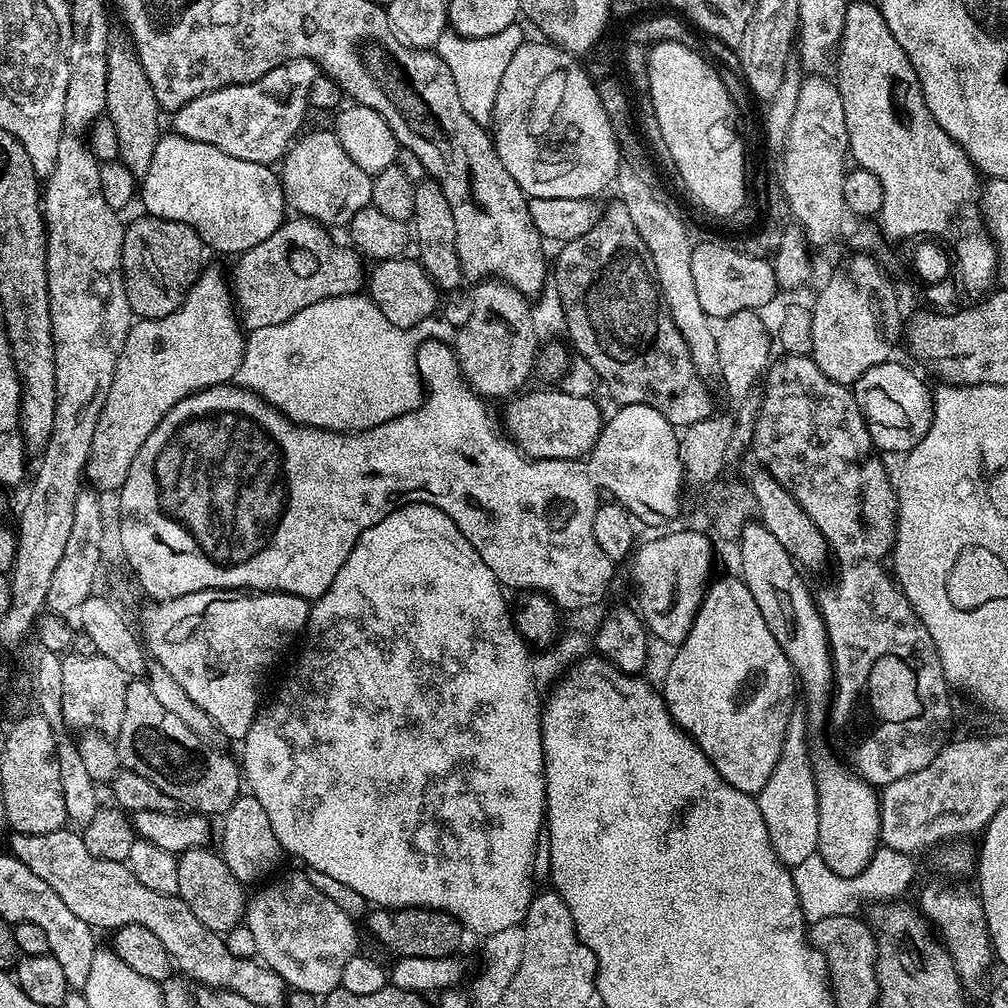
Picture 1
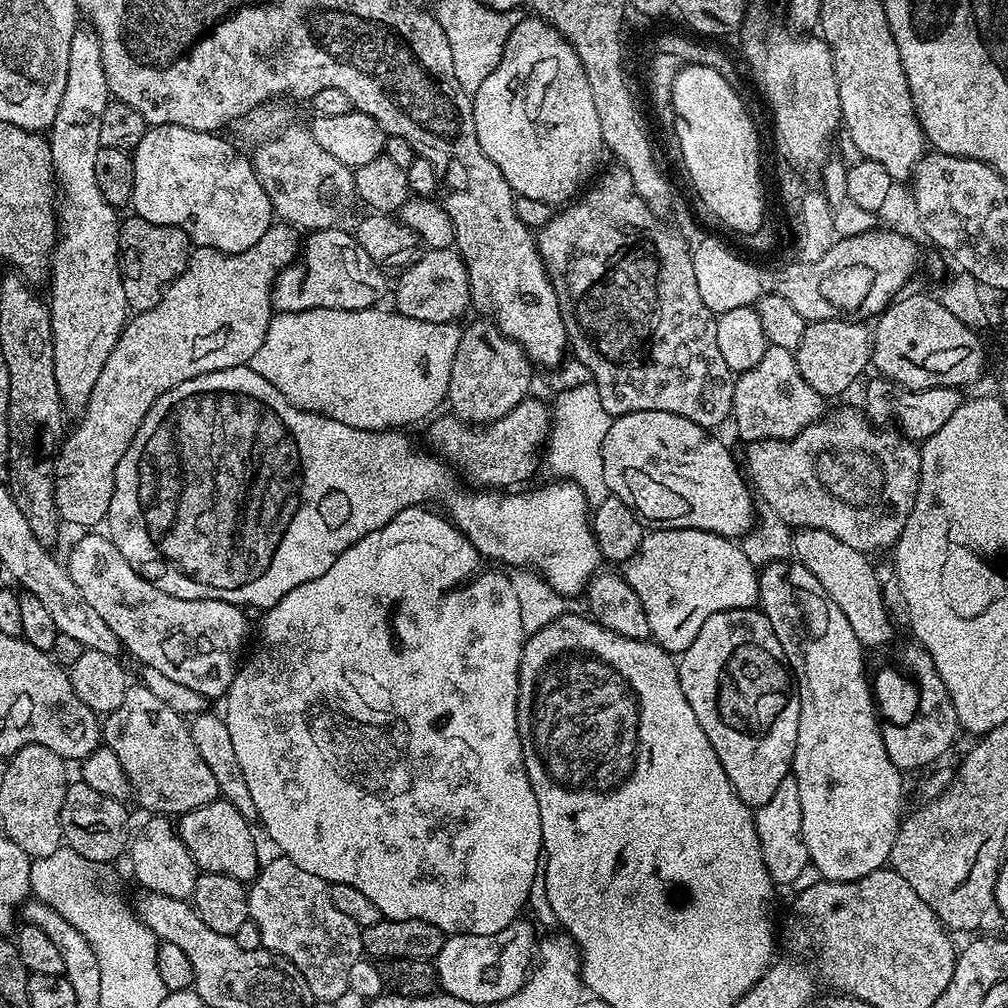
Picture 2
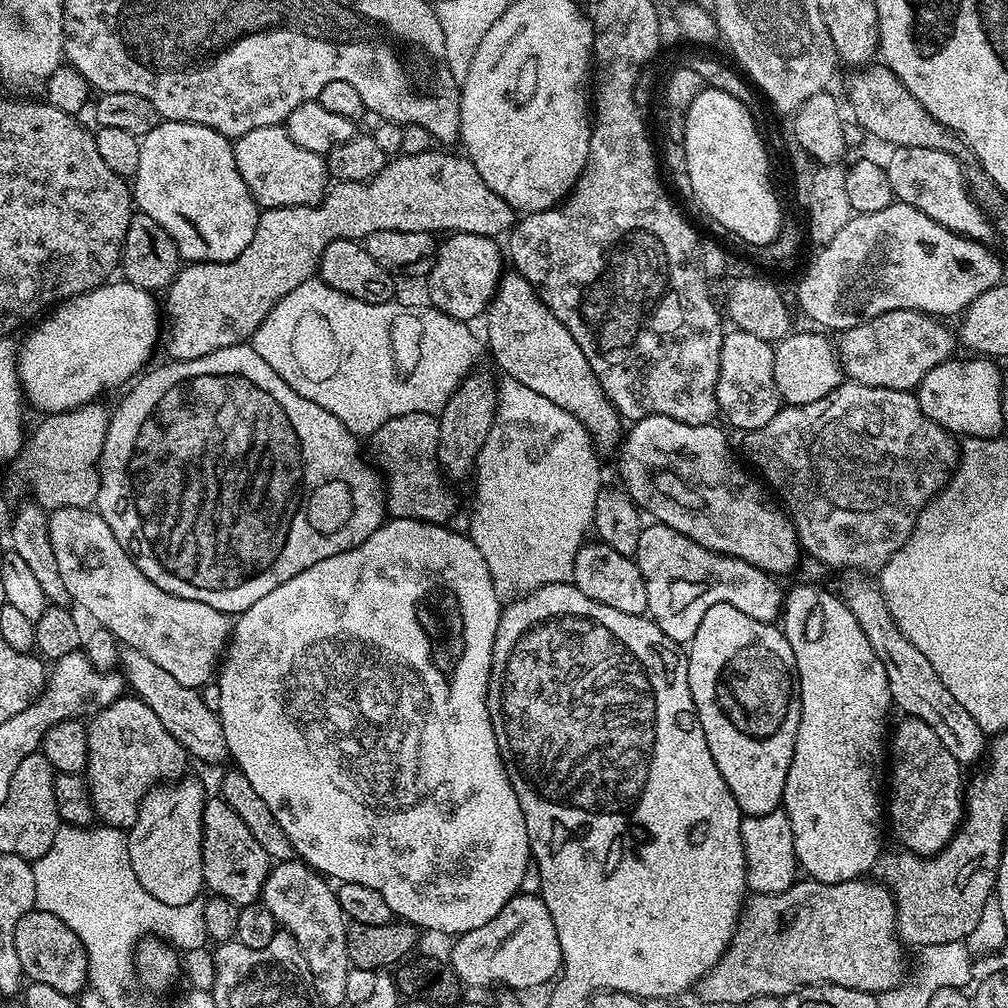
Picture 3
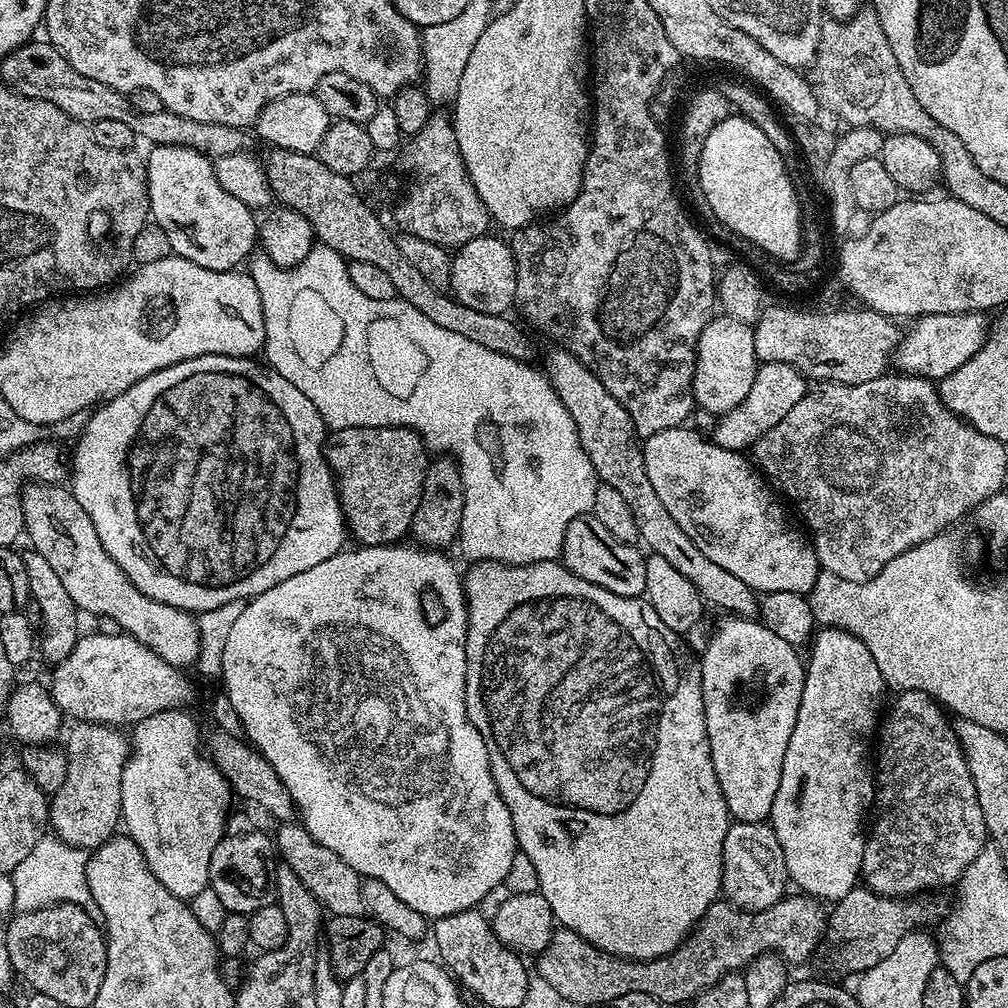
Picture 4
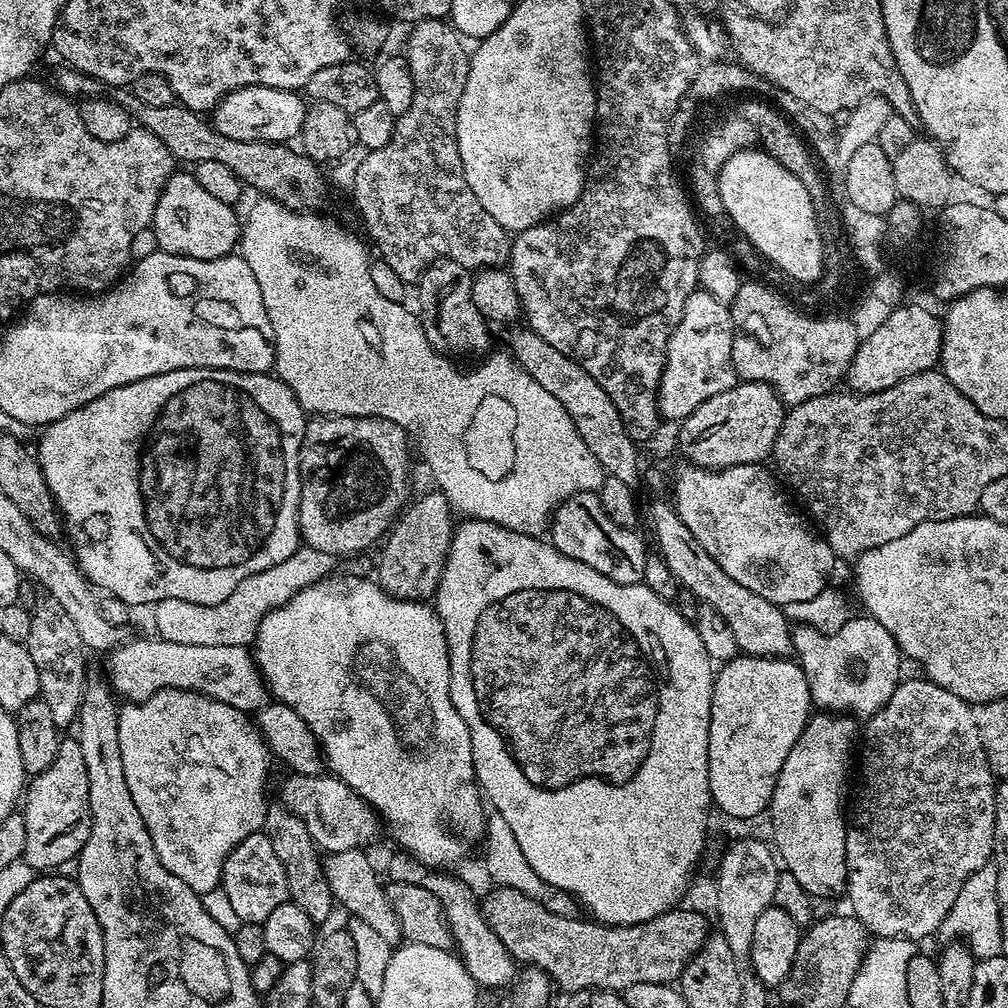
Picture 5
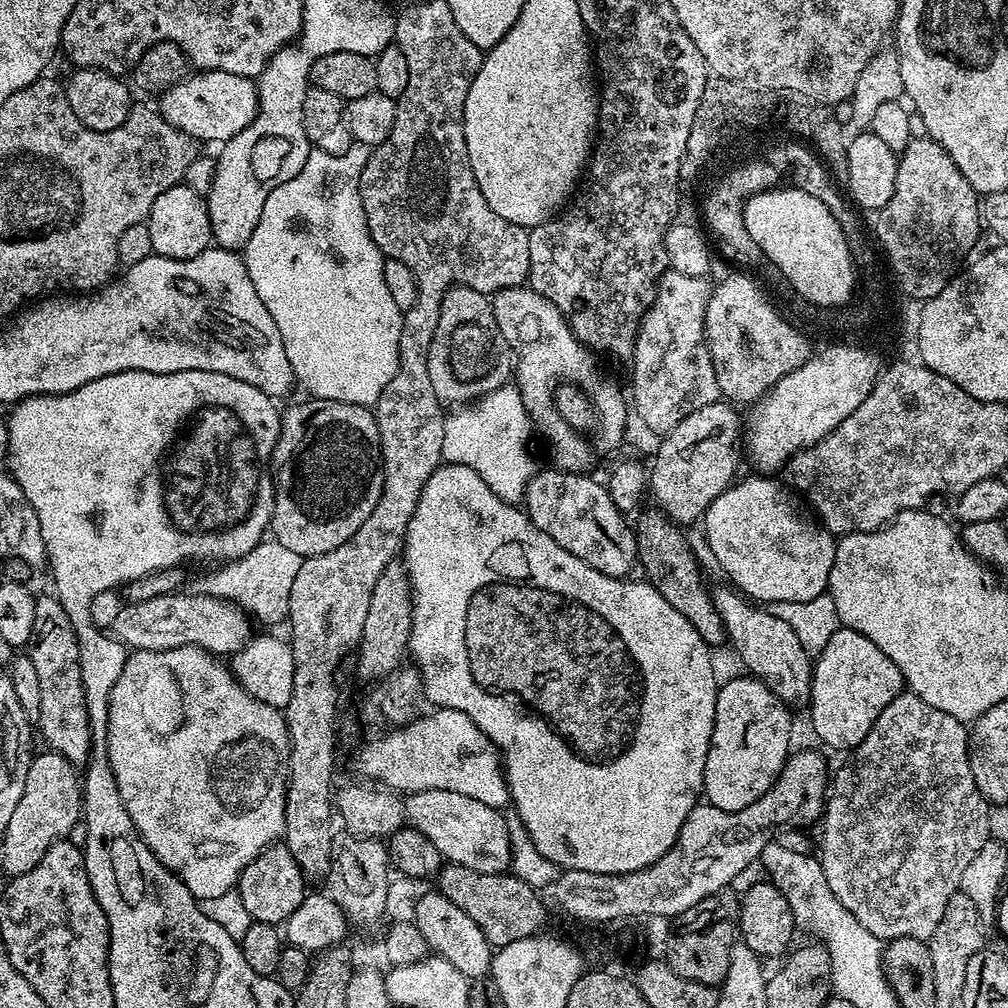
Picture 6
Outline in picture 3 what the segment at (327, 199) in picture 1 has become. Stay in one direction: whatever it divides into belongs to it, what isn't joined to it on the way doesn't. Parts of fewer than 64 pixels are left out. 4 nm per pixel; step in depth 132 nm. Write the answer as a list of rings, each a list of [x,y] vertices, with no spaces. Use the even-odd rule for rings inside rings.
[[[258,126],[258,130],[250,130],[250,134],[235,137],[232,149],[238,174],[242,174],[242,182],[246,182],[261,209],[319,205],[330,187],[325,157],[298,146],[298,142],[290,138],[287,127]]]

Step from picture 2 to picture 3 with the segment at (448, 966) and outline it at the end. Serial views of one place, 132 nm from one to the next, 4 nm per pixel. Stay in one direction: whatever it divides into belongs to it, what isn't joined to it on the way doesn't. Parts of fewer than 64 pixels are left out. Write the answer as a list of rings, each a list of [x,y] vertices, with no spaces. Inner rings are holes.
[[[524,892],[510,898],[510,902],[498,910],[498,918],[490,918],[486,926],[455,937],[450,963],[461,983],[469,989],[504,984],[500,986],[521,990],[555,981],[562,968],[562,950],[546,902],[539,894]]]

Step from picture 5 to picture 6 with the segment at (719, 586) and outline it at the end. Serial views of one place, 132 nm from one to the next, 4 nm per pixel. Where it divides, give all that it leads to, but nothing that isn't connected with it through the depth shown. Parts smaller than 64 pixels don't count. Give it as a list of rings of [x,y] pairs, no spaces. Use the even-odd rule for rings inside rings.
[[[735,587],[711,589],[712,601],[724,623],[727,639],[732,640],[740,660],[753,677],[788,705],[789,709],[802,709],[811,698],[813,657],[803,648],[789,623],[776,618],[767,607],[753,602]]]

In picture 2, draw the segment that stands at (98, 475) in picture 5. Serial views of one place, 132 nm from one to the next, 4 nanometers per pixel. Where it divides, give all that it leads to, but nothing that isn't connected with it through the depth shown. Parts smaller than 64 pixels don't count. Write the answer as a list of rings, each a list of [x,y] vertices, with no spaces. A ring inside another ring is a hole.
[[[243,364],[243,365],[242,365],[242,366],[234,366],[234,367],[233,367],[233,368],[227,368],[227,369],[226,369],[226,370],[214,370],[214,371],[213,371],[213,372],[211,372],[211,373],[210,373],[210,374],[198,374],[198,378],[190,378],[190,379],[189,379],[189,380],[187,380],[187,381],[186,381],[186,382],[182,382],[182,383],[181,383],[181,384],[179,384],[179,385],[178,385],[178,386],[174,386],[174,387],[173,387],[173,388],[171,388],[171,389],[170,389],[170,390],[166,390],[166,394],[162,394],[162,395],[161,395],[161,396],[160,396],[160,397],[159,397],[159,398],[158,398],[158,402],[154,402],[154,406],[150,406],[150,414],[146,414],[146,418],[145,418],[145,419],[144,419],[144,421],[143,421],[143,422],[142,422],[142,426],[138,426],[138,434],[134,434],[134,438],[133,438],[133,439],[132,439],[132,441],[131,441],[131,442],[130,442],[130,446],[129,446],[129,447],[128,447],[128,449],[127,449],[127,450],[126,450],[126,454],[122,454],[122,462],[118,462],[118,470],[117,470],[117,471],[116,471],[116,473],[115,473],[115,474],[114,474],[114,498],[110,498],[110,510],[109,510],[109,511],[108,511],[108,518],[107,518],[107,521],[106,521],[106,532],[107,532],[107,535],[108,535],[108,536],[109,536],[109,537],[110,537],[110,538],[111,538],[111,539],[112,539],[112,541],[113,541],[113,542],[114,542],[114,543],[115,543],[115,544],[116,544],[116,545],[117,545],[117,546],[118,546],[118,550],[119,550],[119,551],[120,551],[120,553],[121,553],[121,554],[122,554],[122,558],[126,558],[126,562],[130,562],[130,566],[134,566],[134,570],[135,570],[135,571],[136,571],[136,572],[137,572],[137,573],[138,573],[138,574],[139,574],[139,576],[140,576],[140,577],[141,577],[141,578],[143,578],[143,579],[144,579],[144,580],[149,580],[149,581],[150,581],[150,582],[151,582],[151,583],[152,583],[152,584],[153,584],[153,585],[154,585],[154,586],[158,586],[158,590],[162,590],[162,591],[163,591],[163,592],[165,592],[165,593],[166,593],[166,594],[170,594],[170,595],[171,595],[171,596],[173,596],[173,597],[174,597],[174,598],[186,598],[186,599],[187,599],[187,600],[221,600],[221,601],[222,601],[222,602],[230,602],[230,603],[231,603],[231,604],[239,604],[239,605],[241,605],[241,606],[243,606],[243,607],[244,607],[244,608],[245,608],[245,609],[248,609],[248,610],[251,610],[251,608],[260,608],[260,609],[259,609],[259,610],[267,610],[267,609],[269,609],[269,608],[272,608],[272,607],[274,607],[274,606],[275,606],[275,605],[276,605],[276,603],[278,603],[278,602],[279,602],[279,600],[280,600],[280,599],[281,599],[281,598],[283,598],[283,597],[284,597],[284,596],[285,596],[285,595],[286,595],[286,594],[290,594],[290,590],[294,590],[294,586],[302,586],[302,582],[310,582],[310,578],[318,578],[318,577],[319,577],[319,576],[320,576],[320,575],[321,575],[321,574],[326,574],[326,570],[330,570],[330,566],[334,566],[334,558],[338,558],[338,557],[339,557],[339,556],[340,556],[340,555],[341,555],[341,554],[342,554],[342,553],[343,553],[343,552],[345,552],[345,551],[346,551],[346,550],[347,550],[347,548],[349,548],[349,547],[350,547],[350,546],[354,546],[354,542],[358,542],[358,541],[359,541],[359,540],[361,540],[361,539],[362,539],[362,538],[363,538],[363,537],[364,537],[364,536],[365,536],[365,535],[366,535],[366,534],[370,534],[370,533],[371,533],[371,532],[373,532],[373,531],[374,531],[374,530],[378,530],[378,529],[379,529],[379,528],[381,528],[381,527],[382,527],[382,526],[386,526],[386,522],[390,522],[390,521],[391,521],[391,520],[393,520],[393,518],[394,518],[394,517],[395,517],[395,516],[397,516],[397,515],[398,515],[398,514],[399,514],[399,512],[401,512],[401,511],[402,511],[402,510],[406,510],[406,509],[407,509],[407,508],[414,508],[414,507],[417,507],[417,506],[420,506],[420,505],[423,505],[423,504],[424,504],[424,503],[425,503],[425,502],[432,502],[432,501],[428,501],[428,500],[442,500],[442,499],[444,499],[444,498],[445,498],[445,500],[444,500],[444,508],[445,508],[445,509],[444,509],[444,508],[443,508],[443,511],[444,511],[444,512],[445,512],[445,513],[447,513],[447,515],[448,515],[448,516],[449,516],[449,517],[450,517],[450,519],[451,519],[451,521],[452,521],[452,523],[453,523],[453,524],[455,524],[455,525],[456,525],[456,527],[457,527],[457,528],[459,528],[459,530],[460,530],[460,532],[461,532],[461,533],[462,533],[462,535],[463,535],[463,536],[465,536],[465,538],[467,538],[467,540],[468,540],[468,541],[470,541],[470,542],[471,542],[471,543],[472,543],[472,544],[473,544],[473,545],[474,545],[474,547],[476,547],[476,548],[477,548],[477,549],[478,549],[478,550],[479,550],[479,551],[480,551],[480,554],[481,554],[481,556],[483,556],[483,557],[485,557],[485,558],[487,558],[487,559],[488,559],[488,560],[489,560],[489,561],[492,561],[492,560],[501,560],[501,562],[502,562],[502,563],[504,563],[504,564],[510,564],[510,565],[512,565],[512,566],[510,566],[510,567],[512,567],[512,568],[513,568],[513,569],[516,569],[516,570],[528,570],[528,569],[532,569],[532,570],[535,570],[535,571],[536,571],[536,572],[537,572],[537,573],[539,573],[539,575],[541,575],[541,576],[543,576],[543,577],[544,577],[544,579],[545,579],[545,580],[547,580],[547,582],[548,582],[548,584],[549,584],[549,585],[550,585],[550,587],[551,587],[551,588],[552,588],[552,589],[553,589],[553,590],[554,590],[554,591],[556,591],[556,593],[557,593],[557,594],[558,594],[558,595],[560,595],[560,596],[563,596],[563,597],[565,597],[565,598],[573,598],[573,597],[572,597],[572,596],[576,596],[576,595],[578,595],[578,594],[579,594],[579,592],[580,592],[580,595],[581,595],[581,593],[583,593],[583,592],[584,592],[584,591],[585,591],[585,589],[587,589],[587,587],[588,587],[588,582],[589,582],[589,580],[591,580],[591,579],[592,579],[592,577],[593,577],[593,576],[595,576],[595,575],[596,575],[596,573],[597,573],[597,571],[598,571],[598,569],[599,569],[599,568],[600,568],[600,567],[601,567],[601,564],[602,564],[602,557],[601,557],[601,555],[600,555],[600,551],[599,551],[599,550],[598,550],[598,546],[597,546],[597,545],[596,545],[596,539],[595,539],[595,538],[594,538],[594,534],[593,534],[593,533],[592,533],[592,530],[591,530],[591,527],[590,527],[590,505],[589,505],[589,502],[588,502],[588,500],[587,500],[587,499],[585,499],[585,498],[584,498],[584,495],[582,495],[582,494],[581,494],[581,493],[580,493],[580,488],[579,488],[579,487],[577,487],[577,485],[576,485],[576,484],[573,484],[573,483],[571,483],[571,482],[552,482],[552,483],[556,483],[556,484],[544,484],[544,485],[542,485],[542,486],[541,486],[541,488],[532,488],[532,489],[530,489],[530,490],[529,490],[529,492],[520,492],[520,491],[524,491],[524,490],[512,490],[512,491],[508,491],[508,490],[467,490],[467,491],[468,491],[468,492],[466,492],[466,491],[464,491],[464,490],[462,490],[462,491],[460,491],[460,492],[452,492],[452,476],[453,476],[453,477],[454,477],[454,474],[453,474],[453,471],[452,471],[452,470],[451,470],[451,469],[450,469],[450,468],[449,468],[449,467],[448,467],[448,465],[447,465],[447,464],[445,464],[445,463],[444,463],[444,461],[443,461],[443,460],[441,460],[441,459],[440,459],[440,457],[439,457],[439,456],[437,456],[437,455],[435,455],[435,454],[429,454],[429,453],[428,453],[428,452],[427,452],[427,451],[425,451],[425,449],[424,449],[424,448],[423,448],[423,447],[421,447],[421,448],[422,448],[422,449],[420,449],[420,448],[419,448],[419,446],[418,446],[418,445],[416,445],[416,444],[415,444],[415,442],[414,442],[414,441],[412,441],[412,440],[411,440],[411,438],[410,438],[410,437],[408,437],[408,436],[407,436],[407,435],[408,435],[408,434],[409,434],[409,433],[408,433],[408,432],[407,432],[407,431],[404,431],[404,430],[385,430],[385,431],[382,431],[382,432],[371,432],[371,431],[370,431],[370,430],[358,430],[358,429],[357,429],[357,428],[355,428],[355,427],[354,427],[354,426],[346,426],[346,422],[338,422],[338,421],[337,421],[337,420],[335,420],[335,419],[334,419],[334,418],[330,418],[330,417],[329,417],[329,416],[323,416],[323,415],[322,415],[322,414],[318,414],[318,413],[317,413],[317,412],[307,412],[307,411],[306,411],[306,410],[302,410],[302,409],[301,409],[301,408],[299,408],[299,407],[298,407],[298,406],[294,406],[294,405],[293,405],[293,404],[291,404],[291,403],[290,403],[290,402],[289,402],[289,400],[288,400],[288,399],[286,399],[286,397],[284,397],[284,396],[283,396],[283,394],[281,394],[281,393],[280,393],[280,392],[279,392],[279,390],[278,390],[278,389],[277,389],[277,388],[275,388],[275,386],[273,386],[273,385],[272,385],[272,384],[271,384],[271,383],[270,383],[270,382],[266,382],[266,378],[262,378],[262,374],[258,374],[258,373],[257,373],[257,372],[255,372],[255,371],[254,371],[254,370],[253,370],[253,369],[252,369],[252,367],[250,367],[250,366],[249,366],[249,365],[247,365],[247,364]]]

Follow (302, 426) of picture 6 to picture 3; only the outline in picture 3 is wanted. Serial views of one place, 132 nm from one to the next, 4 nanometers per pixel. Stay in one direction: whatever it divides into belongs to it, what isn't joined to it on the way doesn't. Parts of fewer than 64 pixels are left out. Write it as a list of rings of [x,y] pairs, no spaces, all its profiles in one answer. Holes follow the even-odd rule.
[[[415,412],[402,414],[398,418],[390,418],[390,422],[378,426],[376,433],[370,437],[370,444],[376,451],[375,467],[386,477],[386,512],[389,517],[443,525],[451,521],[448,519],[456,512],[456,496],[447,488],[449,485],[446,483],[446,477],[438,460],[439,433],[440,422],[433,413]]]

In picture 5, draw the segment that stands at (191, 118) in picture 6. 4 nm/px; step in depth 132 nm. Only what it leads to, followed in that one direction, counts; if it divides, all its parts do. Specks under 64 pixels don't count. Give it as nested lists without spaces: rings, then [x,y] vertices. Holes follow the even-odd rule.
[[[246,86],[226,94],[216,103],[210,113],[210,123],[218,134],[238,138],[238,142],[292,142],[299,137],[307,113],[305,97],[299,91],[287,92],[270,86]]]

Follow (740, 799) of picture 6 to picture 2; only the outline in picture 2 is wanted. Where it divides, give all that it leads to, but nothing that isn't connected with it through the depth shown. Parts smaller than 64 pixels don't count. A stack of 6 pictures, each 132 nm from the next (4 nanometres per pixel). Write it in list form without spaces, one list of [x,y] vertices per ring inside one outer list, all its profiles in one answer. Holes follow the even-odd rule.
[[[759,607],[746,609],[726,609],[710,614],[698,636],[691,642],[678,660],[682,694],[698,718],[698,726],[706,730],[726,778],[734,786],[738,798],[749,808],[761,808],[774,790],[792,771],[792,755],[798,742],[798,718],[800,717],[800,697],[794,694],[794,677],[788,667],[788,659],[782,650],[782,642],[774,634],[770,622]]]

